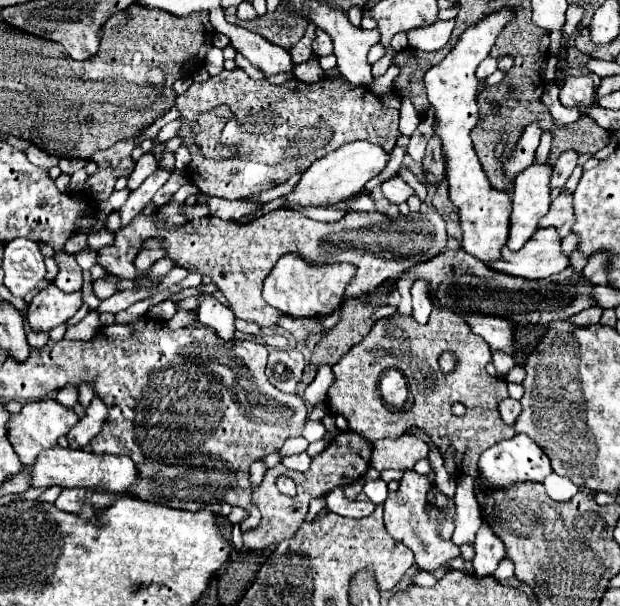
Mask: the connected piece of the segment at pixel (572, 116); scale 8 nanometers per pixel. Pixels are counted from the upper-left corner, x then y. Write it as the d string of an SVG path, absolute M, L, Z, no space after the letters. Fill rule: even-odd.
M548 84L544 88L544 94L542 94L542 102L546 104L546 108L550 110L552 118L554 118L554 124L556 126L564 126L574 123L580 118L578 108L564 108L560 102L558 102L558 92L552 92L556 88L552 88L552 84ZM556 98L556 100L552 100Z

